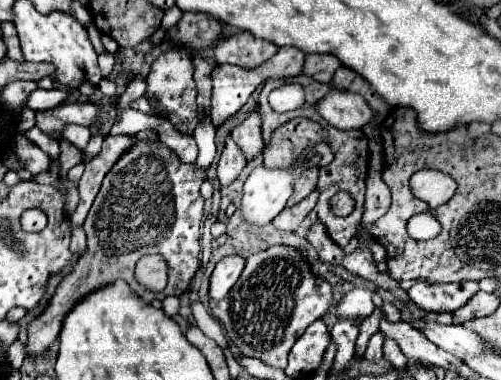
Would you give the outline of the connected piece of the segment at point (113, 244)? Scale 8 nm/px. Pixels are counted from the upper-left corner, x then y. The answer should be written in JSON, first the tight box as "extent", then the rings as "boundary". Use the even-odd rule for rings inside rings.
{"extent":[27,140,205,354],"boundary":[[[159,140],[157,142],[139,142],[139,144],[135,144],[135,148],[125,152],[119,158],[119,162],[115,164],[115,168],[111,168],[111,172],[105,176],[103,186],[95,198],[95,204],[91,206],[91,212],[87,214],[87,220],[83,224],[83,230],[87,234],[87,252],[77,260],[75,270],[71,274],[67,274],[65,280],[59,284],[59,288],[57,288],[53,300],[49,302],[49,306],[45,308],[45,312],[29,324],[27,350],[33,354],[47,352],[51,348],[51,344],[57,340],[59,328],[63,326],[63,316],[67,316],[67,312],[71,312],[71,308],[75,306],[75,300],[83,300],[83,296],[89,296],[91,292],[105,288],[105,286],[113,284],[115,280],[125,280],[137,296],[143,296],[145,302],[163,300],[167,296],[181,296],[189,288],[189,282],[199,268],[199,250],[201,250],[199,228],[201,228],[203,202],[205,202],[203,196],[199,194],[199,186],[201,186],[201,178],[199,178],[197,166],[183,164]],[[147,254],[161,254],[169,266],[167,288],[159,294],[141,294],[141,286],[137,284],[135,274],[133,274],[137,260]]]}

